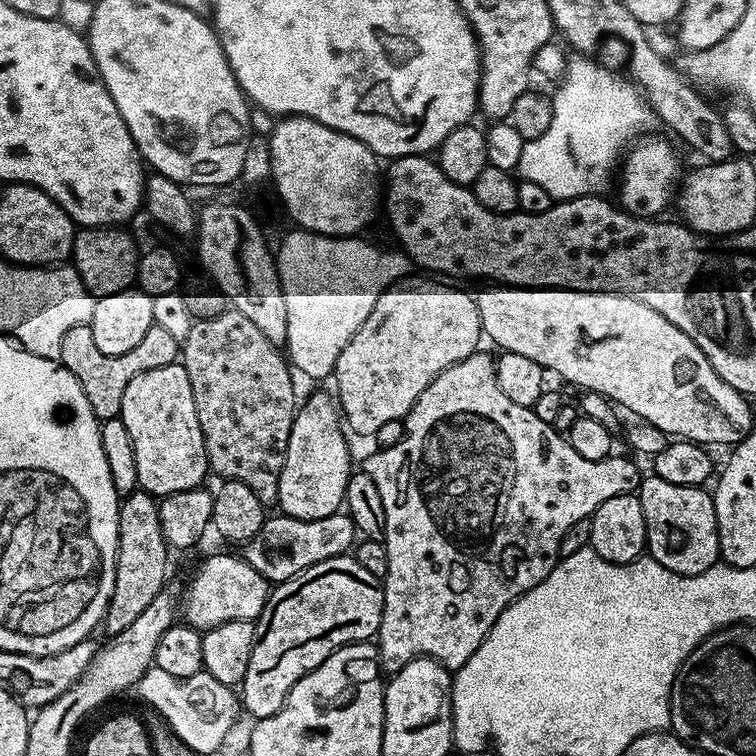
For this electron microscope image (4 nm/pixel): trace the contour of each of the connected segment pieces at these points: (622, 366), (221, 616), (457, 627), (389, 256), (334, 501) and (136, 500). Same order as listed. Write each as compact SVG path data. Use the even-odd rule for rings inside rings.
M484 286L481 288L484 289L475 293L480 326L483 335L487 339L489 336L497 344L497 349L514 354L526 354L526 358L538 362L538 366L542 366L549 373L557 372L566 383L577 384L578 389L585 392L597 392L621 409L623 409L622 407L629 408L634 414L633 417L654 425L669 438L690 440L693 444L701 446L713 446L712 444L735 446L744 441L754 430L752 408L748 405L751 404L749 397L745 396L743 392L734 390L734 386L722 382L722 378L718 378L714 366L710 366L710 362L706 362L706 354L702 354L702 350L698 350L698 346L694 346L694 342L690 338L686 338L686 334L682 334L682 330L678 330L678 326L674 326L674 322L666 322L666 318L662 318L662 314L658 314L658 310L650 310L650 306L642 306L642 302L638 302L634 298L619 296L613 292L575 292L569 288L518 288L515 286Z
M216 552L197 566L184 596L182 592L182 616L189 628L197 630L222 626L226 622L255 622L266 606L269 591L270 581L258 574L258 570L254 570L243 555Z
M478 350L470 358L442 370L422 390L418 402L410 409L402 421L404 437L393 442L389 448L380 448L365 458L362 471L374 478L374 486L378 486L378 494L382 498L382 510L386 510L386 530L384 531L384 545L388 555L388 569L382 577L384 589L384 605L382 606L382 622L378 633L378 647L380 662L385 673L391 674L402 670L406 662L419 656L429 656L431 660L443 662L450 670L463 666L467 660L482 646L486 634L494 626L494 622L522 594L526 594L538 582L550 574L550 570L561 559L560 547L562 538L570 526L579 520L587 520L606 502L606 498L627 496L635 493L640 487L642 471L632 460L624 456L613 454L601 460L582 458L574 446L553 425L542 422L535 410L526 406L518 406L518 402L510 402L506 394L502 394L502 386L498 386L496 377L496 361L484 350Z
M293 230L280 244L280 253L275 253L276 270L280 274L280 285L286 298L286 356L297 373L312 380L324 380L333 375L338 354L346 350L346 342L358 334L358 326L370 318L374 302L386 288L393 287L414 265L403 251L375 248L362 238L352 236L321 236L318 233Z
M316 392L301 403L290 430L286 458L278 478L279 511L286 516L313 520L341 511L348 494L348 478L354 471L348 440L344 437L342 413L331 395ZM341 428L341 429L340 429ZM344 431L344 432L343 432Z
M137 490L123 497L120 501L120 521L118 522L118 550L116 551L116 573L114 574L114 594L108 603L108 609L102 621L103 631L115 634L126 630L143 614L146 606L158 598L160 592L165 591L168 580L168 555L170 549L164 540L160 529L160 505L157 497L150 493Z

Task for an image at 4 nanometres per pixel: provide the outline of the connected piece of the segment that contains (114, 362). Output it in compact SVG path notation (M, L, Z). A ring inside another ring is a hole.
M88 324L82 326L70 326L62 337L62 350L60 351L60 363L78 378L78 386L82 386L82 394L86 394L86 402L90 402L90 410L94 410L96 419L103 422L117 419L120 415L120 403L122 394L126 394L126 386L130 386L131 380L138 378L146 370L158 370L158 366L170 366L177 363L182 356L181 341L164 329L163 326L152 324L150 330L146 330L146 338L134 346L134 350L126 350L126 354L102 354L98 346L94 346L94 334Z

